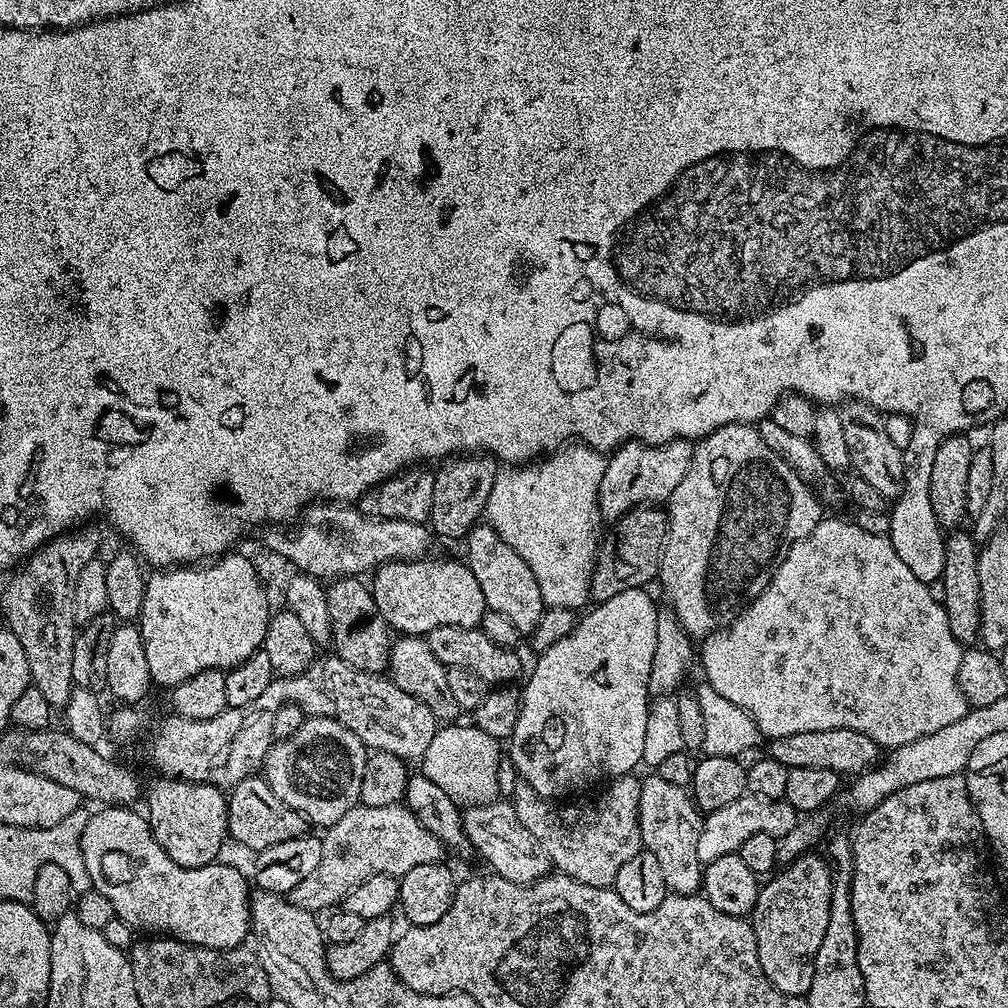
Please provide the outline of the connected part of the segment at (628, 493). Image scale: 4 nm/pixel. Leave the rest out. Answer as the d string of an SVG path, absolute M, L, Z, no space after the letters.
M672 440L662 445L648 445L643 441L628 441L613 451L599 483L599 515L615 522L635 507L665 503L682 482L692 461L695 447L691 441Z

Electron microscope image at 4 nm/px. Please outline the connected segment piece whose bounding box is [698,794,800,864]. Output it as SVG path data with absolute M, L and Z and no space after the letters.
M745 794L729 806L709 813L701 823L698 838L698 858L707 864L722 856L737 853L744 842L756 833L768 834L774 839L785 837L800 821L799 813L785 800L764 800Z

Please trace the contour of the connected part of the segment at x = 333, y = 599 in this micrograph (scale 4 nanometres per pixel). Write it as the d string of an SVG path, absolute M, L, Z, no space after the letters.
M336 578L327 585L326 591L332 627L330 644L336 647L333 648L335 655L342 662L354 666L354 670L383 673L388 667L390 629L375 605L369 585L360 578Z

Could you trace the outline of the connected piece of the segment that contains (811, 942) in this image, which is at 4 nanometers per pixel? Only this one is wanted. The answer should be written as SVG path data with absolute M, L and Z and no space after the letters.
M816 854L799 856L792 863L783 865L768 881L773 880L759 889L750 915L754 938L758 942L756 962L762 966L762 974L766 974L768 983L786 998L807 997L812 983L815 980L817 983L816 955L830 922L834 868L823 855L812 855Z

